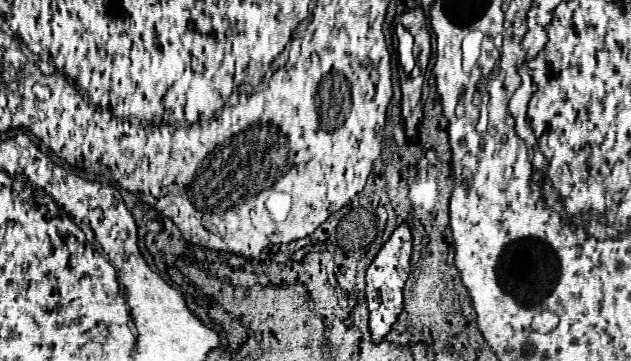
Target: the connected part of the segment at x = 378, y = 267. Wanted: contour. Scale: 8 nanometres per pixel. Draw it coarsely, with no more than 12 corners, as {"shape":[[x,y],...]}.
{"shape":[[396,227],[366,271],[372,341],[404,309],[412,235]]}

